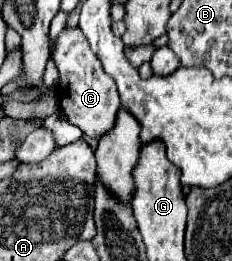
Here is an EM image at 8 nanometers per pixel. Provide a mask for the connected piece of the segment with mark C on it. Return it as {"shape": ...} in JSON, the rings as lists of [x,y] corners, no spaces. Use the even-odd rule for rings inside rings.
{"shape":[[[78,27],[64,29],[62,33],[70,33],[70,35],[60,39],[58,43],[54,41],[52,45],[52,59],[56,61],[56,67],[60,71],[60,81],[56,89],[60,107],[66,119],[72,125],[80,127],[86,137],[100,139],[114,127],[116,115],[120,111],[120,97],[118,97],[116,83],[112,81],[112,77],[108,77],[108,73],[104,73],[100,59],[92,53],[88,39]]]}

